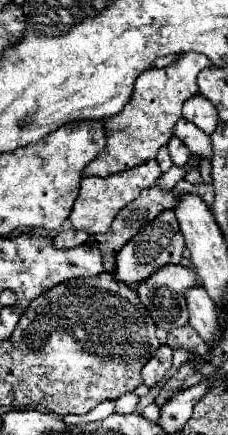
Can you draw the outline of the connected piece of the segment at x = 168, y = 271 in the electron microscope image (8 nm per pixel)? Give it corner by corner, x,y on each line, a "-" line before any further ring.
164,265
158,271
152,273
152,277
140,281
134,289
140,297
140,301
144,303
144,307
148,307
148,313
152,315
154,323
166,331
182,327
188,323
188,309
184,303
184,291
192,285
196,285
196,273
190,267
182,267
182,265

